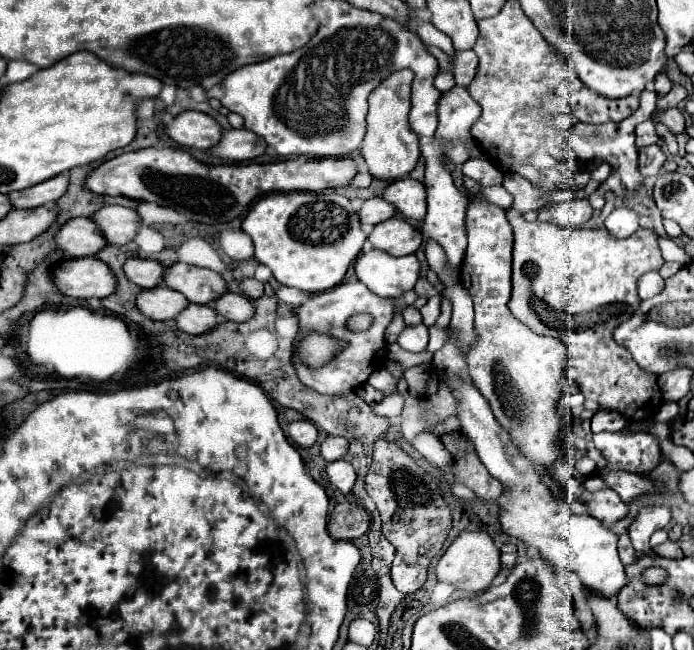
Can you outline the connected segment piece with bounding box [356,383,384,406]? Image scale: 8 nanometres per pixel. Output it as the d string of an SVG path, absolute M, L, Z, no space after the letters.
M368 383L358 387L356 389L357 395L362 398L369 406L373 406L375 403L380 402L384 395L382 392L375 390Z

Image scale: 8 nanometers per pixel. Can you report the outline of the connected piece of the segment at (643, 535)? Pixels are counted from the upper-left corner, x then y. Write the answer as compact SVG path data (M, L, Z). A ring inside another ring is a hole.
M643 507L639 511L639 515L635 517L635 521L627 529L635 551L643 551L643 553L653 555L651 547L649 547L649 537L657 529L663 529L669 521L671 521L669 507Z

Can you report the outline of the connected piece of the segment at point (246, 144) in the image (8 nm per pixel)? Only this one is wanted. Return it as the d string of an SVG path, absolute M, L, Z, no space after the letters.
M229 129L223 131L223 137L217 147L211 149L213 155L229 159L229 161L249 161L255 157L261 157L267 149L267 143L263 137L247 131L247 129Z

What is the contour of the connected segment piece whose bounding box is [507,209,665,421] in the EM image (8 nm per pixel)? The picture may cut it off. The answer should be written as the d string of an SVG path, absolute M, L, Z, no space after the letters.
M509 209L507 211L507 219L513 227L513 233L515 233L515 247L513 247L512 253L512 293L509 299L509 309L511 313L521 321L525 323L531 331L539 333L539 335L549 335L549 337L557 337L561 339L565 345L567 345L567 351L569 351L569 365L567 365L567 375L573 377L577 381L577 387L579 387L579 393L585 395L585 399L593 399L601 411L617 411L621 413L625 419L631 419L631 421L641 421L641 419L649 419L653 417L661 403L663 403L663 397L661 397L661 389L657 385L657 375L655 373L649 373L645 369L641 369L635 359L633 359L631 353L627 349L623 349L623 345L617 345L617 341L613 339L613 331L623 323L627 321L631 315L633 315L633 309L637 309L639 305L639 293L637 293L637 281L641 275L649 273L649 271L659 271L665 263L663 255L661 255L661 249L659 249L659 235L653 231L653 229L637 229L631 237L627 239L617 239L613 237L605 227L601 229L571 229L571 227L557 227L553 223L539 223L539 221L533 221L533 223L527 223L521 213Z

